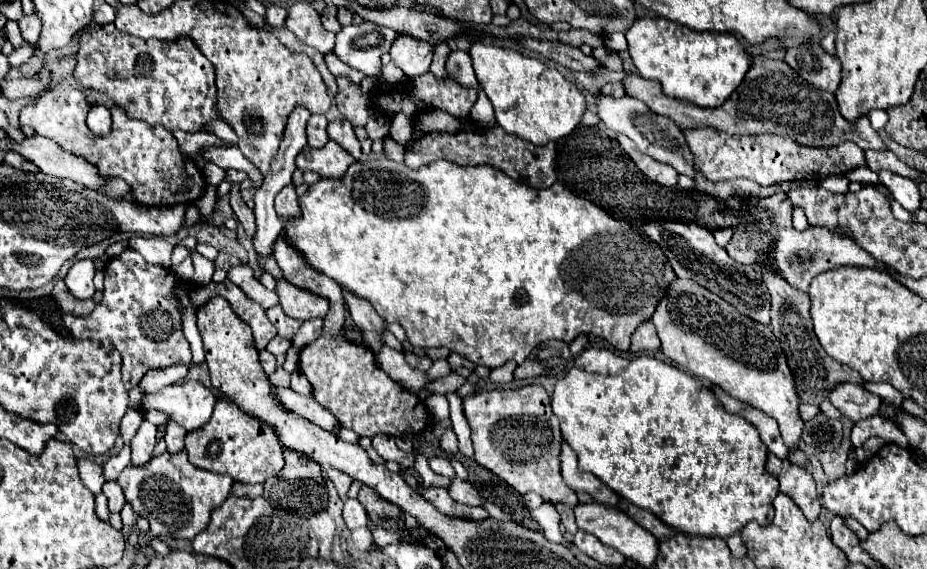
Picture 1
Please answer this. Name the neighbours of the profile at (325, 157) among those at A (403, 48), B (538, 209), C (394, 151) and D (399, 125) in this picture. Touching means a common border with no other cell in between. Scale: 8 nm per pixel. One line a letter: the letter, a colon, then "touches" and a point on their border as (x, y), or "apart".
A: apart
B: touches (338, 177)
C: apart
D: apart

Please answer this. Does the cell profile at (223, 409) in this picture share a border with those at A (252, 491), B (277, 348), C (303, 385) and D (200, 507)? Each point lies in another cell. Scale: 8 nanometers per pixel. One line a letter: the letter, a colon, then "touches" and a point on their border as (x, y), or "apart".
A: touches (248, 483)
B: apart
C: apart
D: touches (206, 469)

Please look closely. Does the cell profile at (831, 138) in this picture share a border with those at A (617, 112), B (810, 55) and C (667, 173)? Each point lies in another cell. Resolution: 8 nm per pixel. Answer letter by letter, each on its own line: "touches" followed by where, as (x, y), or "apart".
A: touches (655, 112)
B: touches (806, 79)
C: apart

